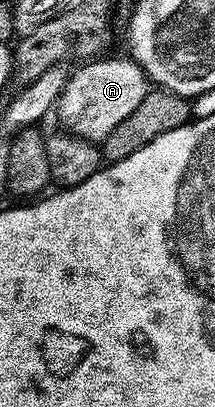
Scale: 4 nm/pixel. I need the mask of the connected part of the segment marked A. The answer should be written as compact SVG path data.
M104 56L99 60L89 61L79 71L73 73L71 80L66 84L58 103L60 122L65 131L75 134L78 138L85 138L87 142L102 144L118 128L118 124L132 115L133 112L146 100L150 83L146 72L132 61L131 57L112 58Z

